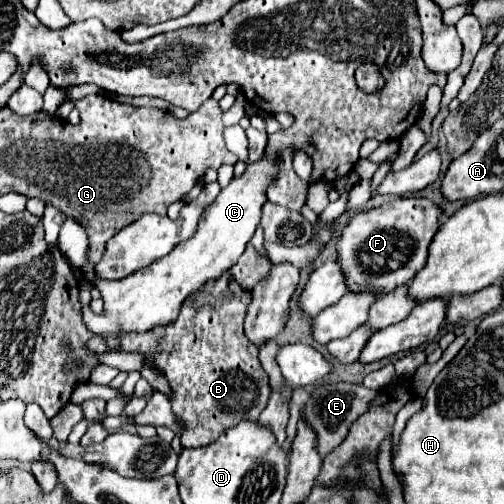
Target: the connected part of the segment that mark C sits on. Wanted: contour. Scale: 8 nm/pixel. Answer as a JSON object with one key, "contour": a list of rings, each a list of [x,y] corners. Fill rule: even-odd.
{"contour":[[[261,158],[259,162],[251,164],[241,178],[231,180],[231,184],[221,190],[215,202],[205,208],[195,236],[173,248],[167,256],[159,258],[155,264],[149,264],[147,268],[133,272],[121,282],[103,280],[95,274],[93,286],[101,292],[107,314],[97,316],[90,308],[90,291],[81,288],[80,300],[87,328],[95,334],[117,336],[119,332],[145,332],[155,326],[173,322],[179,316],[181,304],[189,296],[197,294],[209,280],[217,280],[221,274],[225,274],[243,254],[247,242],[251,240],[259,224],[261,206],[267,202],[265,190],[273,180],[275,172],[277,164],[269,164],[267,158]]]}

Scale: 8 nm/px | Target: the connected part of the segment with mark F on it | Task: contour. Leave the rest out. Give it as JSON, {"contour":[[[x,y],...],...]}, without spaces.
{"contour":[[[421,196],[395,198],[383,206],[357,212],[337,242],[339,262],[343,264],[343,270],[347,270],[349,290],[373,290],[385,294],[397,288],[397,284],[409,282],[425,266],[427,248],[439,230],[441,216],[441,206]]]}

